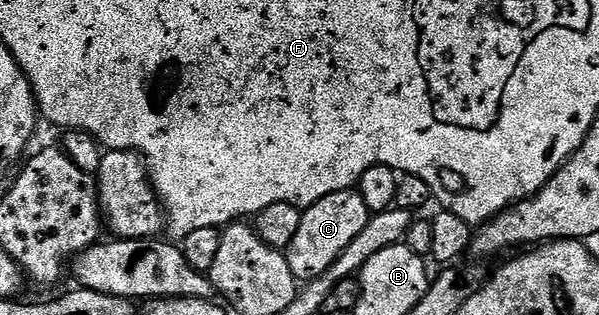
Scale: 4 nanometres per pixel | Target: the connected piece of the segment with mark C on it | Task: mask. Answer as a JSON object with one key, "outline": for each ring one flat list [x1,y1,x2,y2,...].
{"outline":[[357,189,332,192,332,196,324,196,324,200,305,207,300,228,296,231,292,244,288,244,284,251,288,268,292,268,292,276,302,284,315,282,320,276,324,276,324,272,328,272,328,268,332,268,335,260,342,255,344,248,348,248,348,244,352,244,352,240,360,236,370,215,368,204,364,204,364,196]]}

